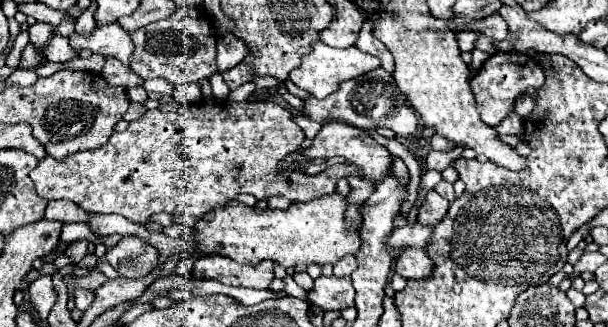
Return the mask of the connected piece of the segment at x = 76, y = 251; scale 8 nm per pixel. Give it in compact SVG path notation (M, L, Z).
M85 239L76 240L69 244L69 246L65 250L65 253L70 256L71 265L78 263L83 258L83 256L87 252L88 244L89 242Z

